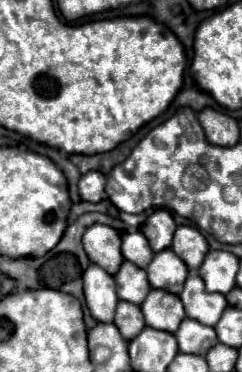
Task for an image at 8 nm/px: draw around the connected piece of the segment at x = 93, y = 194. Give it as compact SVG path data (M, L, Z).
M86 172L78 182L80 198L86 202L100 202L106 198L106 176L102 172Z

